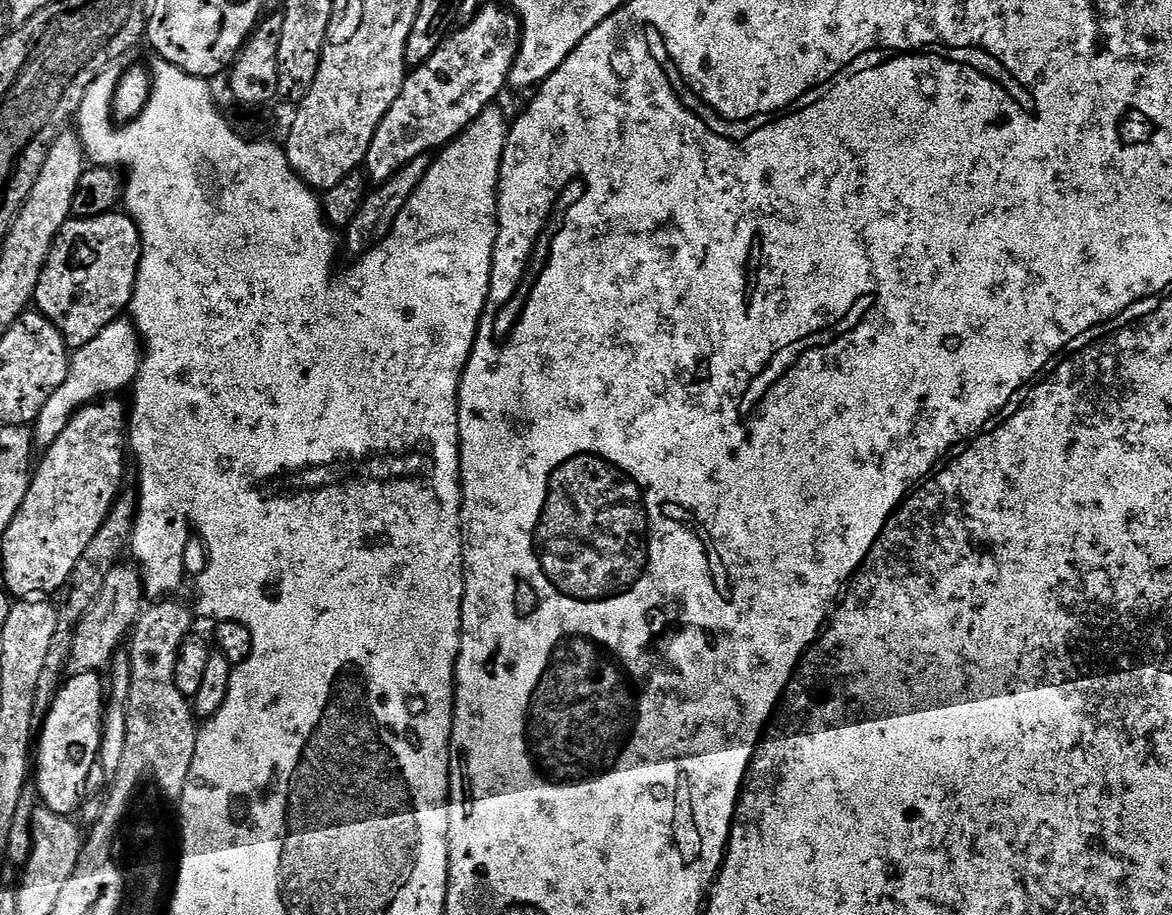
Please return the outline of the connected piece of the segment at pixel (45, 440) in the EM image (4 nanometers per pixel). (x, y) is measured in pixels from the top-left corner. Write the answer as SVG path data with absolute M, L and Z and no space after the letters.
M128 318L115 320L106 326L106 330L102 330L102 334L98 334L98 338L75 349L68 362L66 382L58 385L50 402L42 408L39 418L34 422L35 443L47 450L66 430L72 416L80 409L105 398L115 397L123 388L131 389L136 383L136 377L140 375L141 363L142 337L136 324Z

